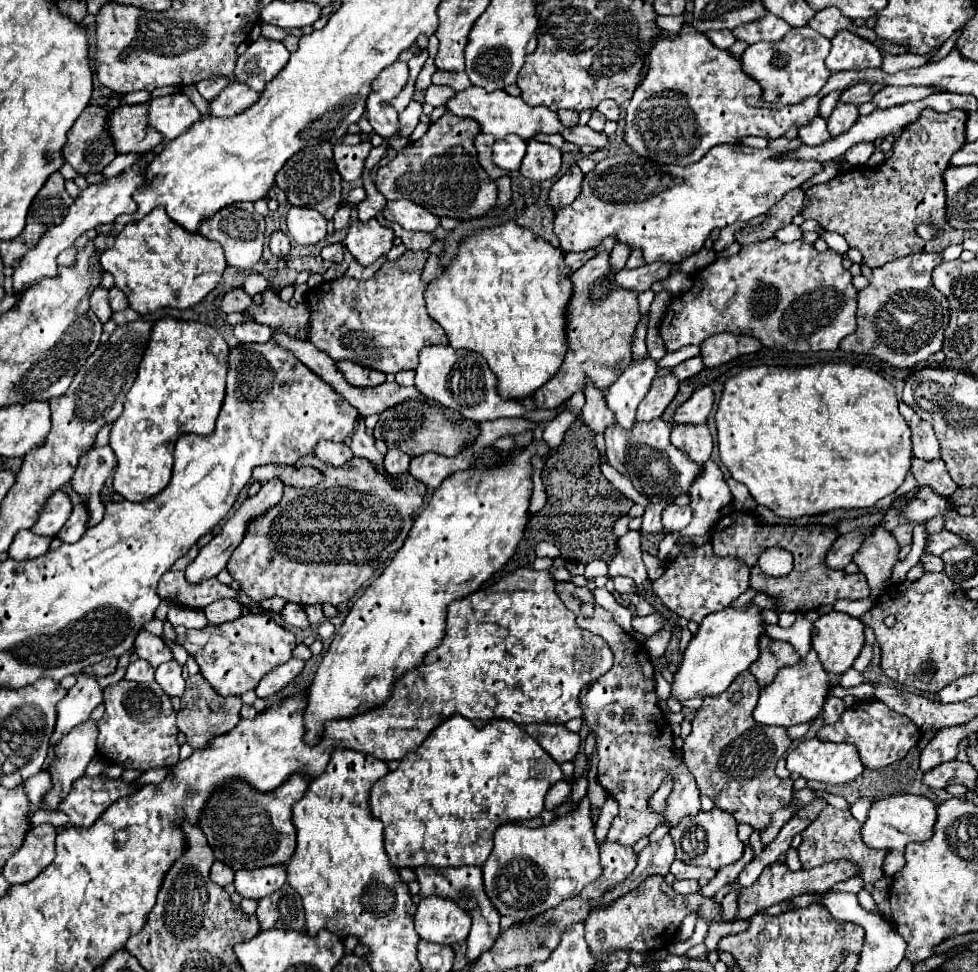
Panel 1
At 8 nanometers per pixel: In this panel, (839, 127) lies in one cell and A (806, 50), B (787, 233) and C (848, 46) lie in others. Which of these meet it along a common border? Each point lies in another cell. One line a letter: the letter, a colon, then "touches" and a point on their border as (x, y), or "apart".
A: apart
B: apart
C: apart

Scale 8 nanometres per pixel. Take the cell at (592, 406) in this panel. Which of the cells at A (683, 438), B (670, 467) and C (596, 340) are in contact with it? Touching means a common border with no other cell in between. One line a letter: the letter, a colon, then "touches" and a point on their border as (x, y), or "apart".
A: apart
B: touches (608, 427)
C: touches (593, 384)

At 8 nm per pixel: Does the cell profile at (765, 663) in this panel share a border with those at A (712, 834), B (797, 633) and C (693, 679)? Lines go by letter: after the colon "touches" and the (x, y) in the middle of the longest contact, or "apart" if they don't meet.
A: apart
B: touches (784, 641)
C: touches (759, 652)

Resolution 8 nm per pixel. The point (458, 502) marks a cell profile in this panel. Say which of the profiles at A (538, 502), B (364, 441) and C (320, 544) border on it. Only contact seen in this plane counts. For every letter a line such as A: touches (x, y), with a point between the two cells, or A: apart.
A: touches (532, 483)
B: apart
C: touches (403, 541)

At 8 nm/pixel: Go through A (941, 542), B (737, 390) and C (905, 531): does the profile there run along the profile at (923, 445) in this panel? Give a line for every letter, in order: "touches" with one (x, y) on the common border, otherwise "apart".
A: apart
B: touches (908, 427)
C: apart

